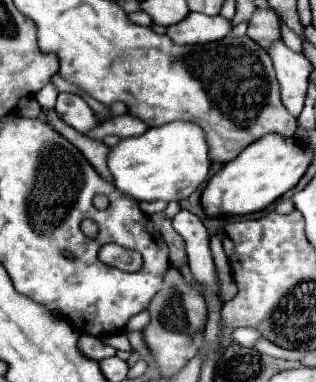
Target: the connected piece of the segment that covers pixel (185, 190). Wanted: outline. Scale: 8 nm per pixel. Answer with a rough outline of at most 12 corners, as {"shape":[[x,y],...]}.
{"shape":[[175,120],[107,156],[139,202],[183,200],[207,180],[203,130]]}

